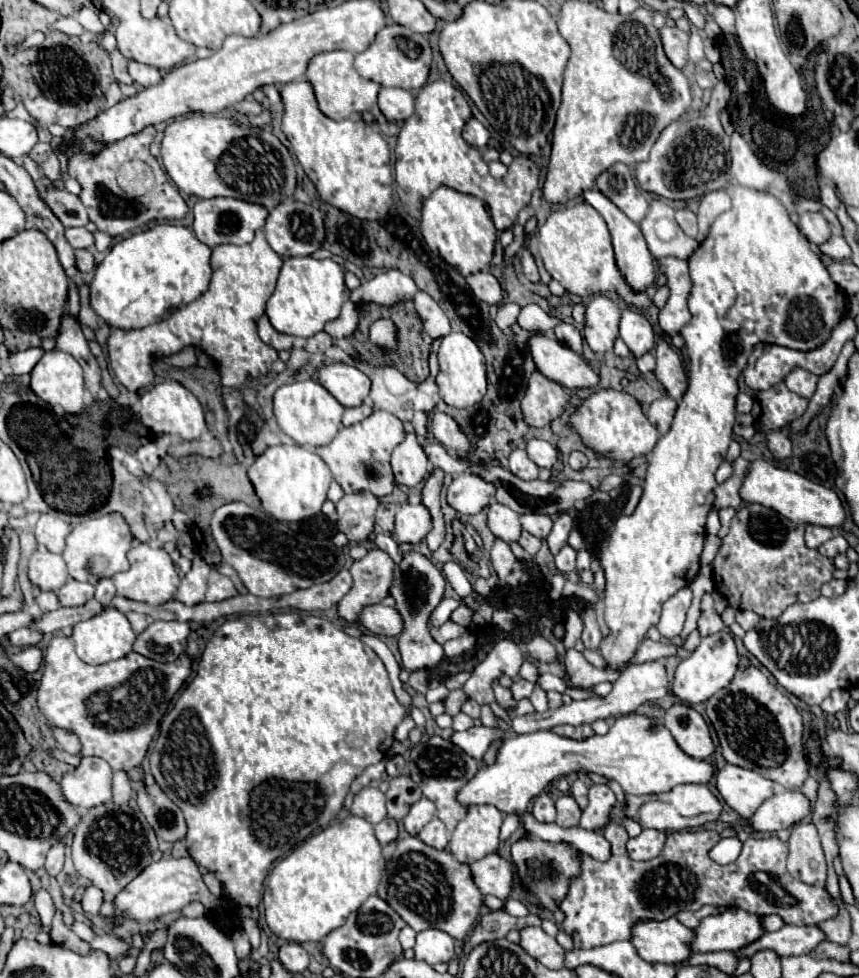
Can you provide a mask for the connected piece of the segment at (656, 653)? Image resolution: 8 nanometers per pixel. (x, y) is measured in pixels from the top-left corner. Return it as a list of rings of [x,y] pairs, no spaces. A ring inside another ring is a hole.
[[[645,638],[635,656],[631,658],[631,664],[641,664],[641,662],[651,662],[651,660],[659,660],[661,656],[673,656],[677,652],[677,648],[673,644],[663,644],[663,642],[653,642],[649,638]]]

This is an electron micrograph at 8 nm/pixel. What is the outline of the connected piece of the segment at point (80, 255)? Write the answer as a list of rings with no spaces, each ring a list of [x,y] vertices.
[[[75,250],[75,260],[77,260],[77,268],[81,272],[91,272],[95,268],[93,254],[89,250]]]

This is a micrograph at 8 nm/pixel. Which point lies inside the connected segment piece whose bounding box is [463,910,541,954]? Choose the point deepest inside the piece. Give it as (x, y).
(494, 925)

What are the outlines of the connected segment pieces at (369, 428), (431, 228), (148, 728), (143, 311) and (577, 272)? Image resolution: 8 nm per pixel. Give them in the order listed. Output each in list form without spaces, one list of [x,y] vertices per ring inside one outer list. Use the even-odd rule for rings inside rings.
[[[375,410],[369,418],[349,428],[341,428],[331,444],[317,448],[315,452],[327,462],[333,478],[343,488],[345,494],[371,492],[377,498],[389,496],[395,488],[395,478],[391,470],[391,452],[405,438],[403,424],[397,416]]]
[[[447,186],[437,188],[423,202],[421,234],[425,242],[435,246],[441,258],[445,258],[451,266],[455,266],[463,276],[477,274],[489,266],[497,240],[497,228],[493,226],[485,202],[475,196],[455,192]]]
[[[55,636],[51,638],[45,658],[43,658],[43,678],[37,692],[37,708],[41,716],[45,718],[49,728],[61,728],[65,732],[71,732],[81,742],[81,758],[85,756],[99,756],[103,758],[113,772],[129,772],[135,766],[141,766],[141,760],[147,754],[147,748],[159,730],[159,722],[163,714],[169,710],[169,704],[177,690],[183,686],[183,682],[191,674],[191,658],[187,654],[181,654],[177,662],[157,662],[151,658],[145,658],[137,652],[131,652],[115,662],[107,662],[101,666],[89,666],[83,660],[77,658],[73,640],[67,636]]]
[[[157,224],[145,232],[117,242],[97,266],[91,282],[91,308],[109,326],[131,330],[145,328],[171,310],[197,300],[209,286],[211,248],[199,242],[193,230]]]
[[[587,202],[561,208],[553,212],[547,222],[539,228],[539,254],[543,258],[545,270],[557,280],[567,292],[577,296],[591,296],[601,292],[617,292],[625,302],[635,304],[637,308],[649,308],[651,300],[645,292],[633,292],[623,280],[615,258],[611,236],[605,226],[605,220],[599,212]]]

